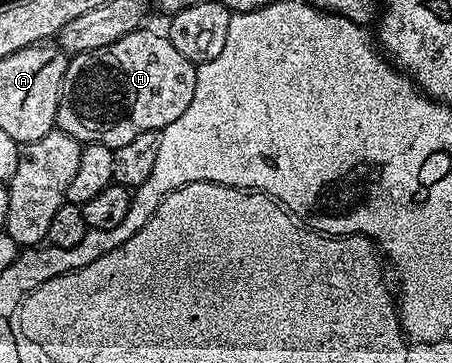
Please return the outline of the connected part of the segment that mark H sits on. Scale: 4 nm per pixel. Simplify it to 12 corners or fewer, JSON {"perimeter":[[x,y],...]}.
{"perimeter":[[140,27],[76,53],[56,126],[113,150],[193,103],[196,62]]}

